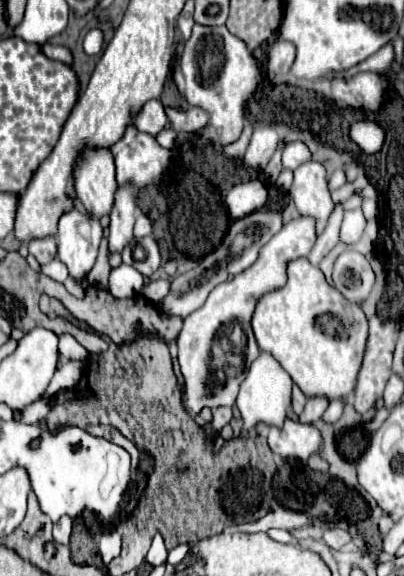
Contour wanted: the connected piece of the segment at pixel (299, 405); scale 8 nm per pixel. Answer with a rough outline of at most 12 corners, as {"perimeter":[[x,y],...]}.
{"perimeter":[[292,387],[292,409],[296,415],[304,411],[306,395],[300,387]]}

